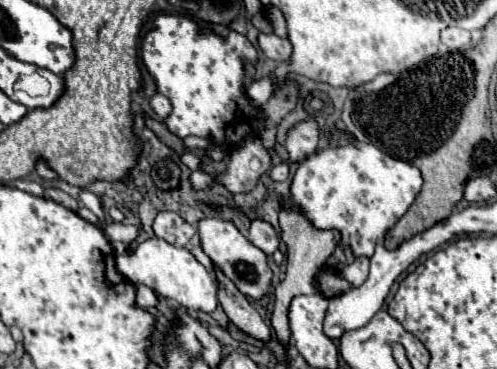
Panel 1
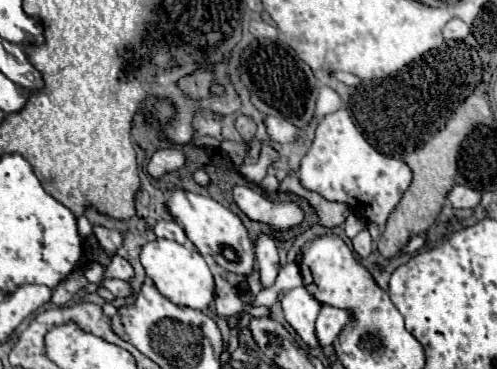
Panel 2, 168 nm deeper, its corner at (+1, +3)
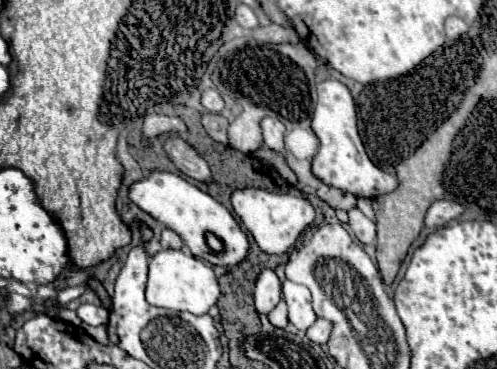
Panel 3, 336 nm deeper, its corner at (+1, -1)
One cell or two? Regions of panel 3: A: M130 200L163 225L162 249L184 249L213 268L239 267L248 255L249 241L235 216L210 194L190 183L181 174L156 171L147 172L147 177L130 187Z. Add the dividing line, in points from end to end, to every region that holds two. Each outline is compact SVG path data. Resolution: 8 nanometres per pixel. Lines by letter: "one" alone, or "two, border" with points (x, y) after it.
A: two, border (163, 227), (169, 227), (180, 238), (185, 247)

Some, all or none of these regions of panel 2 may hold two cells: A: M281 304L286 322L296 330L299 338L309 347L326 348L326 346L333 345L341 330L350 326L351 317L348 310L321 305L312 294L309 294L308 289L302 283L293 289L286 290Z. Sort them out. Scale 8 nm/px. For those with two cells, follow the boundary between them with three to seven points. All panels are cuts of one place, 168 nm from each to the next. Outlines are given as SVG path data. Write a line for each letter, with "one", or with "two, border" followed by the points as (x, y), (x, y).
A: two, border (322, 305), (314, 322), (314, 334), (318, 345)

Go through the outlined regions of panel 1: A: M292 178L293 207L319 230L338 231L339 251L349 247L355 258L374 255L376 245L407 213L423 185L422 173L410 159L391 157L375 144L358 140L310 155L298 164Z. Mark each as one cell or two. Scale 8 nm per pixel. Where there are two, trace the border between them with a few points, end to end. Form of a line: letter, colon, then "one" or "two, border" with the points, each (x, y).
A: one

